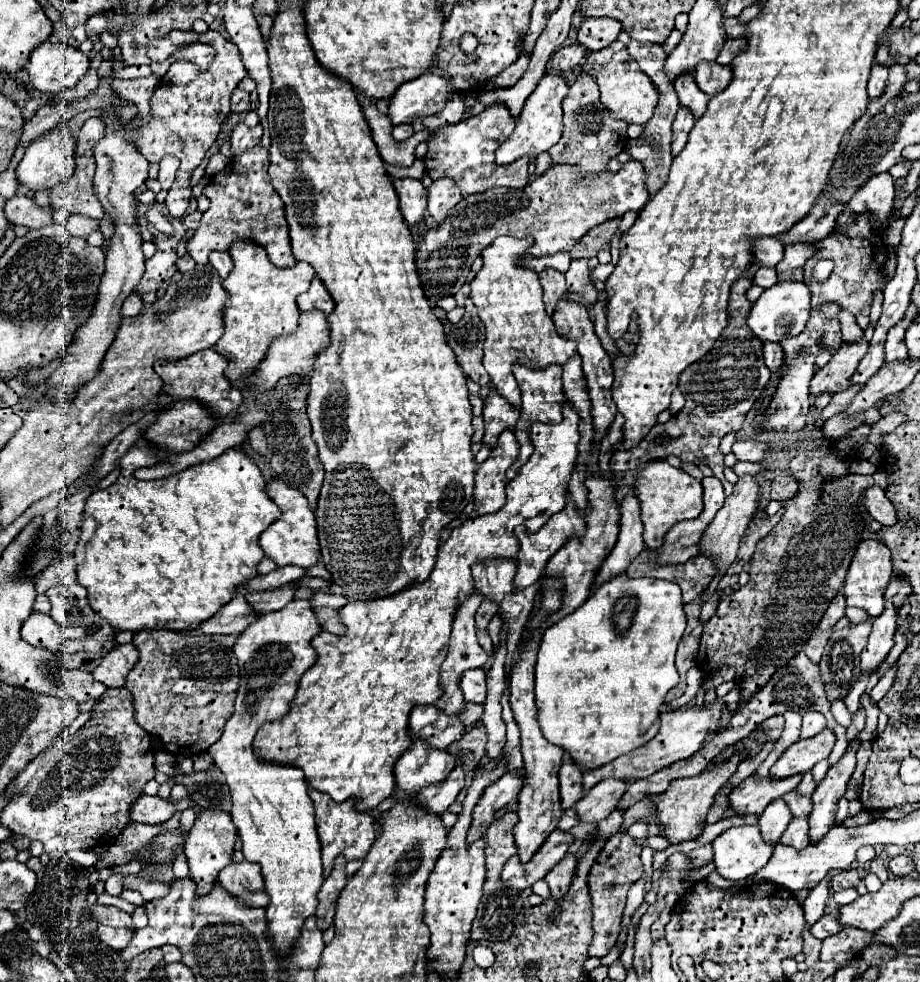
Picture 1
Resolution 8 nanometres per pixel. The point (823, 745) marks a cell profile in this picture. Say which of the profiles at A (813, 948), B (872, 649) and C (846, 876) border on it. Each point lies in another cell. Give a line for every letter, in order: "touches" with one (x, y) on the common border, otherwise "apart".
A: apart
B: apart
C: apart

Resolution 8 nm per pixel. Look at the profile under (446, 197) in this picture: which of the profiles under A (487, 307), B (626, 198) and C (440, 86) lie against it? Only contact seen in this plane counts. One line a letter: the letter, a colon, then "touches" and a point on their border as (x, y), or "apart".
A: apart
B: touches (449, 213)
C: apart

